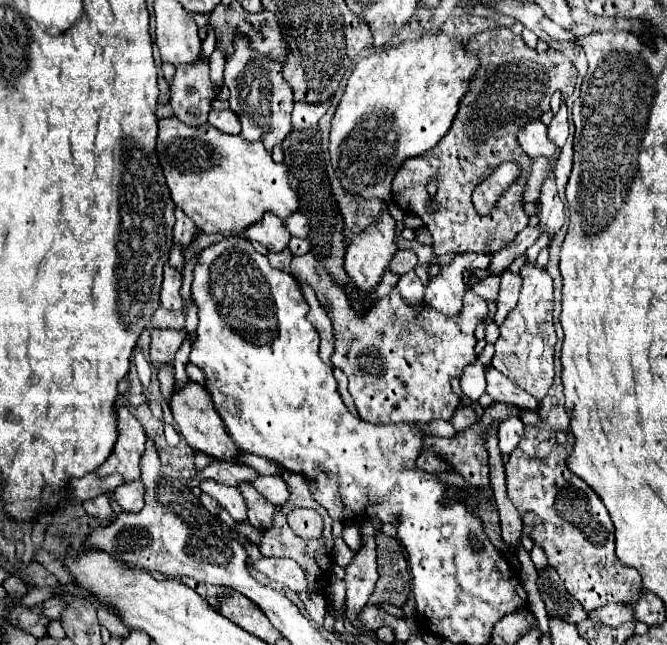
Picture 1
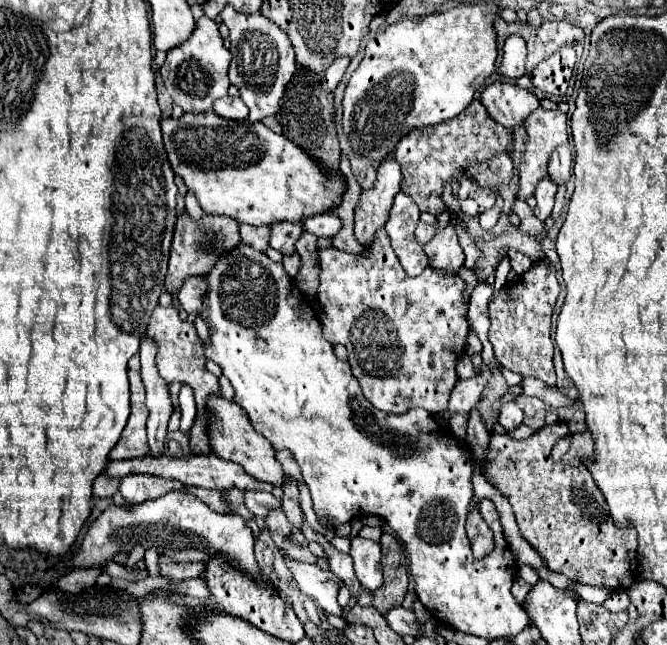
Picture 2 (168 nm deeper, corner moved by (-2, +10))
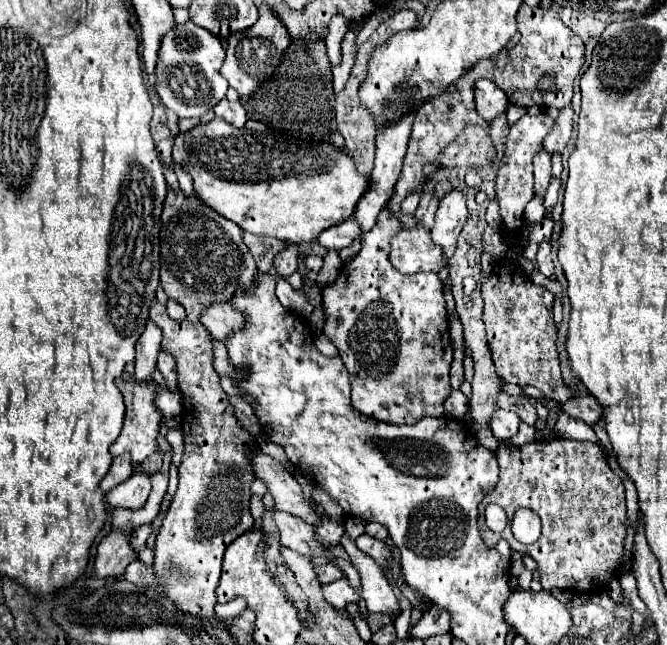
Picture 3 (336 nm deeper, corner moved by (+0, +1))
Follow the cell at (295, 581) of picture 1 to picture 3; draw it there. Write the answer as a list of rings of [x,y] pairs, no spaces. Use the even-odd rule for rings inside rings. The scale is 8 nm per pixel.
[[[338,578],[336,582],[330,582],[326,586],[322,586],[322,592],[324,592],[324,598],[328,598],[328,602],[340,610],[340,612],[346,612],[348,604],[360,604],[362,596],[360,596],[360,590],[352,588],[348,584],[348,578]]]

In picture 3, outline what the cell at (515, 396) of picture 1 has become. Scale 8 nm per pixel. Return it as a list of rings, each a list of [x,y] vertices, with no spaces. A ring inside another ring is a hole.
[[[588,394],[588,396],[582,396],[582,398],[572,398],[572,400],[564,402],[562,408],[564,408],[564,412],[570,414],[572,418],[578,418],[578,420],[590,424],[590,426],[602,424],[602,420],[604,420],[600,402],[592,400],[590,394]]]

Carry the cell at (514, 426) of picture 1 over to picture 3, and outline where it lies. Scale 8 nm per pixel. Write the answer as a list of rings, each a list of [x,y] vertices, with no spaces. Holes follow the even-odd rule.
[[[496,410],[496,414],[492,414],[490,430],[496,440],[510,440],[518,432],[518,422],[520,422],[520,418],[516,414],[512,414],[508,410]]]

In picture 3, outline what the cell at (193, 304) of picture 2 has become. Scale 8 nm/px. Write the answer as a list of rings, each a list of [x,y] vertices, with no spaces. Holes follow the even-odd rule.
[[[230,302],[212,304],[202,312],[200,320],[210,330],[210,334],[222,344],[226,344],[226,338],[232,330],[244,328],[244,322],[246,322],[244,314],[240,314],[240,310],[236,310]]]

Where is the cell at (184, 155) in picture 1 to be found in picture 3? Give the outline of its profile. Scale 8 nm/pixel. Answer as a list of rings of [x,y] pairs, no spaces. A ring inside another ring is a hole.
[[[214,118],[208,124],[198,124],[190,132],[178,134],[174,140],[172,158],[178,164],[192,164],[186,166],[186,172],[194,178],[194,192],[210,208],[236,222],[244,232],[274,236],[290,244],[314,242],[326,228],[354,216],[356,202],[370,188],[370,178],[362,176],[352,158],[348,158],[348,154],[332,142],[298,142],[282,138],[282,134],[272,130],[250,132],[246,128],[230,126],[222,118]]]

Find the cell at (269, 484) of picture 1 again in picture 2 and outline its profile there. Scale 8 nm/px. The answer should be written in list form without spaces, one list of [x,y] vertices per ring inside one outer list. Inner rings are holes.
[[[214,453],[210,455],[192,455],[192,457],[168,457],[168,455],[160,455],[160,457],[152,457],[152,455],[146,455],[142,459],[126,459],[126,461],[110,461],[110,467],[104,469],[104,475],[106,477],[124,477],[124,475],[130,475],[130,473],[150,473],[150,475],[160,475],[160,477],[166,477],[166,479],[176,479],[176,481],[182,481],[186,485],[196,485],[196,487],[204,487],[204,489],[218,489],[218,491],[224,491],[224,489],[256,489],[256,491],[272,491],[274,485],[270,483],[264,483],[264,481],[258,481],[256,477],[250,477],[242,465],[236,465],[236,463],[230,463],[230,461],[224,461],[220,457],[216,457]]]

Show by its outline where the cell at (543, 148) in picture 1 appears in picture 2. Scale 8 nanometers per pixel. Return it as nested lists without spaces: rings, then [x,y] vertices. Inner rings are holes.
[[[492,83],[482,91],[482,103],[488,109],[490,117],[504,125],[506,129],[522,127],[526,117],[540,107],[536,95],[510,85],[510,83]]]

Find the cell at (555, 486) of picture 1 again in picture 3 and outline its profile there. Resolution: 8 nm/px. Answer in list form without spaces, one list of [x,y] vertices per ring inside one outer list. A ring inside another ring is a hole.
[[[550,438],[550,440],[534,440],[524,446],[512,446],[504,448],[500,446],[496,450],[496,458],[500,464],[500,480],[496,488],[482,500],[480,504],[480,532],[484,542],[488,544],[488,526],[485,522],[485,508],[488,504],[498,504],[508,514],[508,526],[500,534],[506,538],[512,550],[520,554],[528,554],[538,562],[540,572],[540,584],[544,590],[560,588],[570,590],[576,594],[598,594],[608,588],[612,578],[618,576],[618,562],[624,552],[624,538],[626,538],[626,504],[624,504],[624,484],[616,474],[608,468],[604,454],[596,444],[580,442],[580,440],[568,440],[568,438]],[[518,508],[528,508],[536,512],[542,520],[542,536],[534,544],[520,544],[510,530],[514,512]]]

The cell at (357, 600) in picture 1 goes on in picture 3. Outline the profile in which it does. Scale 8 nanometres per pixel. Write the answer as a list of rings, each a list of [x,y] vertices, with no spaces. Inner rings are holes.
[[[344,532],[340,544],[344,546],[344,550],[350,556],[350,562],[356,566],[356,570],[360,572],[362,578],[362,598],[366,600],[366,608],[370,614],[388,614],[388,616],[400,616],[402,614],[402,606],[398,602],[398,598],[394,596],[390,584],[386,582],[386,576],[382,572],[382,568],[376,564],[374,558],[370,558],[368,554],[360,552],[354,544],[354,540],[350,540],[350,536]]]

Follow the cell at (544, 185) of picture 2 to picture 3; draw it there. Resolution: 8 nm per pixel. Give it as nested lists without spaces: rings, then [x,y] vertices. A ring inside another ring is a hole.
[[[542,148],[542,150],[536,154],[536,158],[534,158],[534,180],[536,180],[534,190],[536,190],[536,194],[546,194],[548,182],[550,182],[550,178],[552,178],[550,168],[552,168],[552,166],[550,166],[550,154]]]

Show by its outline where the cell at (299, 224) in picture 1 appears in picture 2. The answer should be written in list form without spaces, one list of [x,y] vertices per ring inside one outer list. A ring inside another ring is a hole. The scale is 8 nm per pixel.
[[[318,213],[318,215],[306,217],[302,221],[302,227],[304,227],[304,231],[314,233],[316,237],[334,237],[340,231],[342,223],[332,213]]]

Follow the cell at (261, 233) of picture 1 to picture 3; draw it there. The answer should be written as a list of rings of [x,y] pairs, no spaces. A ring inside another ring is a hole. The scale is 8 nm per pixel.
[[[288,244],[286,250],[282,250],[276,258],[274,258],[274,268],[282,278],[288,278],[290,274],[296,272],[298,268],[298,248],[294,244]]]

